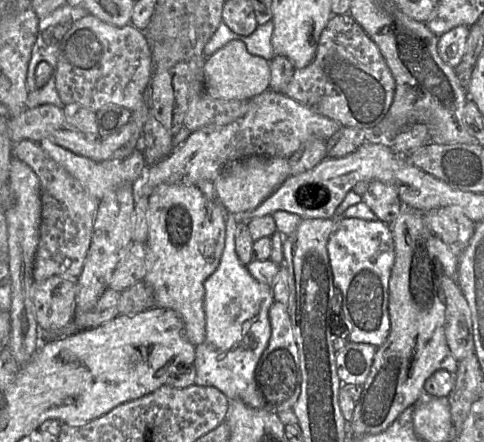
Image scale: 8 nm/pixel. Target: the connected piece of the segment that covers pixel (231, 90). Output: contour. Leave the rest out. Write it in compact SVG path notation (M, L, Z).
M231 40L207 57L204 64L204 86L206 93L221 100L251 100L270 89L270 61L248 52L241 40Z

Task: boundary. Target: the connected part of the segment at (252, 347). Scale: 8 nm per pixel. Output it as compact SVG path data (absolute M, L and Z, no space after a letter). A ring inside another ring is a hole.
M232 213L226 216L225 246L217 269L204 281L204 312L206 319L205 340L195 348L196 369L194 384L213 386L220 390L229 400L240 399L253 408L262 408L256 388L254 373L260 357L268 346L271 337L269 309L274 304L272 287L260 283L248 272L235 251L235 230L239 222Z

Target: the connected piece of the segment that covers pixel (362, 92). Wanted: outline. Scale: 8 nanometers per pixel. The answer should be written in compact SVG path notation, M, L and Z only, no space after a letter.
M349 13L332 14L322 31L314 59L304 68L294 70L284 95L298 101L314 112L338 122L341 126L368 129L377 125L393 102L395 80L378 46Z

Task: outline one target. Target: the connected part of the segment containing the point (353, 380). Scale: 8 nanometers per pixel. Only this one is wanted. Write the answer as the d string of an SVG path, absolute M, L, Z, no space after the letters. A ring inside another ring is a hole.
M348 342L336 353L337 373L342 384L363 386L373 364L377 347Z

